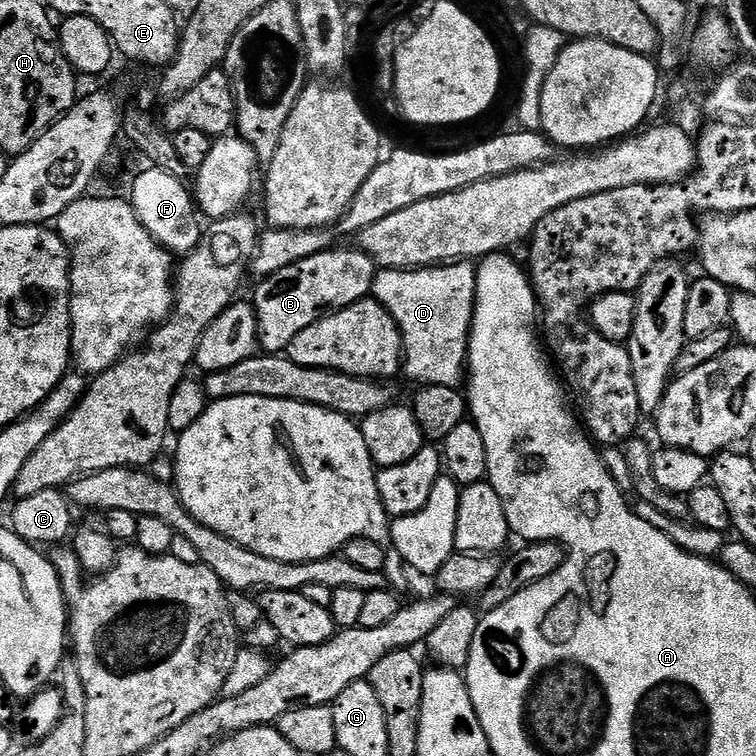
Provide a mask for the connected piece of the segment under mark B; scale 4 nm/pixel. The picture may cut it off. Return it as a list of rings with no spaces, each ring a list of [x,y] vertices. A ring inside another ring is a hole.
[[[333,246],[263,277],[256,288],[256,297],[250,300],[256,310],[259,347],[268,354],[283,353],[306,326],[337,308],[365,299],[372,291],[377,271],[376,264],[359,247]]]

